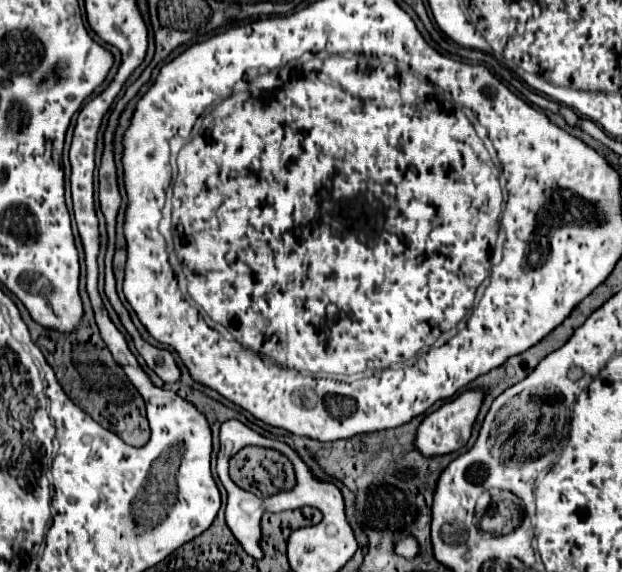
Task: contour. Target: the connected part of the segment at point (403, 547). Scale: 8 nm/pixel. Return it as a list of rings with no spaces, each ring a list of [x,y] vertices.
[[[414,538],[400,540],[398,546],[396,546],[396,552],[402,554],[402,556],[416,556],[416,554],[418,554],[418,544],[416,544]]]

